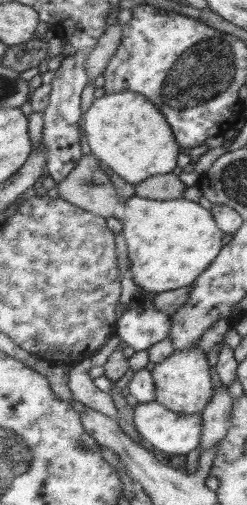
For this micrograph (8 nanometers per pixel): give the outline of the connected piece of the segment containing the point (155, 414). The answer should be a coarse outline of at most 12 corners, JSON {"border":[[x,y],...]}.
{"border":[[139,403],[134,426],[171,458],[199,446],[202,414]]}

